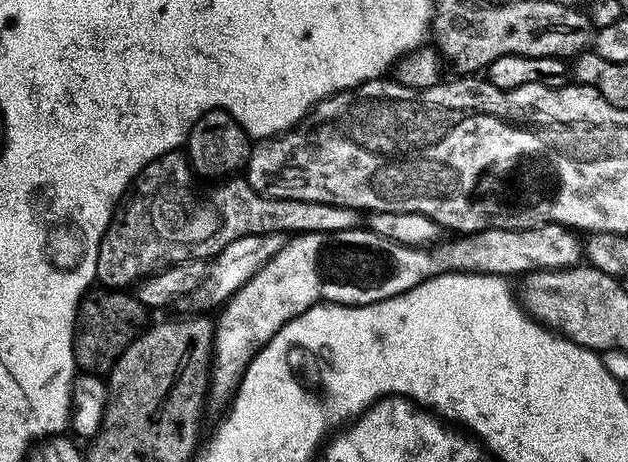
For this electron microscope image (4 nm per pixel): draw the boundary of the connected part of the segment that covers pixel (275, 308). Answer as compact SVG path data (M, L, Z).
M545 224L524 230L489 228L483 232L459 235L451 244L438 242L433 246L413 248L394 244L388 238L362 226L343 232L303 232L291 235L280 252L267 264L260 266L260 270L256 270L256 274L252 274L252 278L248 278L248 282L244 282L244 286L240 286L240 290L236 290L236 294L232 294L217 313L210 365L209 403L225 405L238 391L238 383L242 381L246 367L254 360L255 354L282 327L292 322L292 318L304 314L318 304L375 304L384 298L392 298L396 294L412 290L412 286L419 284L421 280L443 276L446 272L475 272L485 276L518 278L528 272L572 268L584 256L583 241L574 236L577 235L562 224Z

